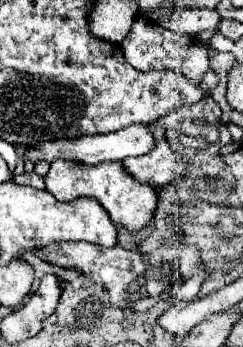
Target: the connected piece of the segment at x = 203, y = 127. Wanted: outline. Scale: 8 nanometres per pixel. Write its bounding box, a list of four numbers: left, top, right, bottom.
[181,97,221,143]

